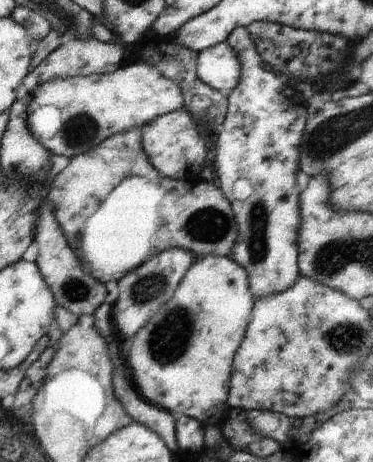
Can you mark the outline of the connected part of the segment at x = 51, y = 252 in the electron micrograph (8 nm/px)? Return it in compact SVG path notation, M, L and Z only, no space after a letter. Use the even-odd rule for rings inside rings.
M45 199L39 207L34 240L37 241L39 248L39 255L37 255L34 263L39 267L39 273L43 275L43 279L46 279L47 286L53 293L56 306L64 307L78 317L83 314L95 315L95 311L105 302L106 285L83 271L79 259L75 257L75 253L69 247L59 223L56 221L52 209L47 206Z

